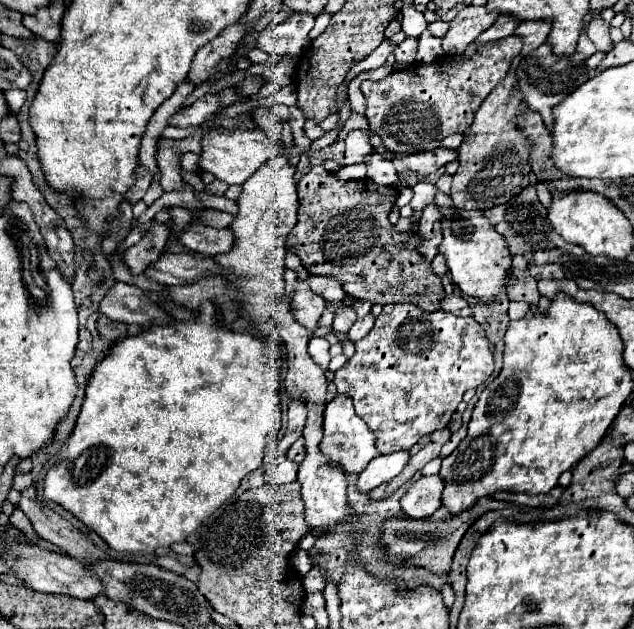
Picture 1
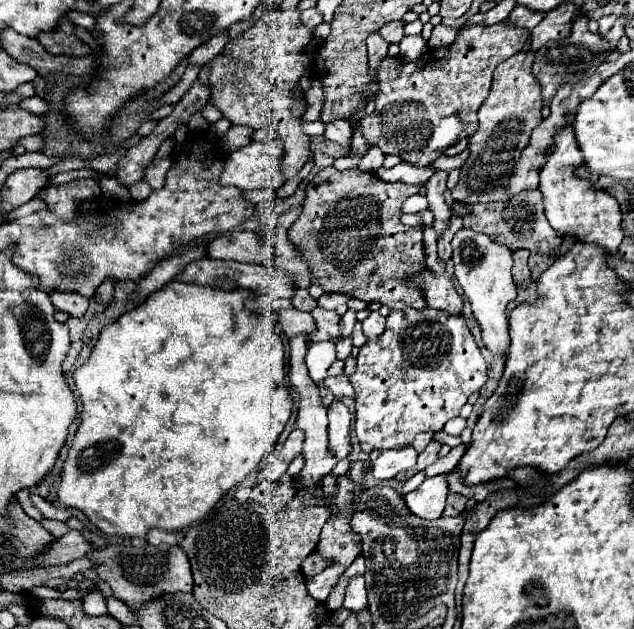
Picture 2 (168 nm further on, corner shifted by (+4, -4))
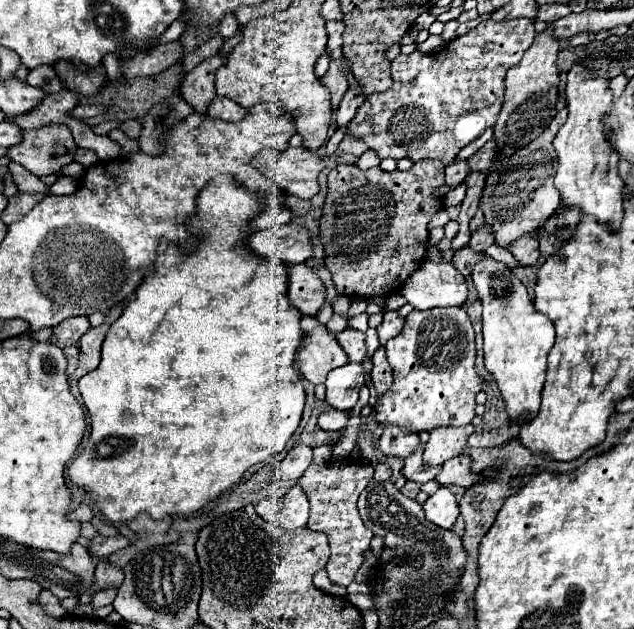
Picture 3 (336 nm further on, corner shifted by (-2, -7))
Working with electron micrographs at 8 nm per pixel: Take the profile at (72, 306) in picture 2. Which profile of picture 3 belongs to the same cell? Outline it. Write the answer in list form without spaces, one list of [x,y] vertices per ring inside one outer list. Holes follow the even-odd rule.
[[[75,316],[75,318],[67,318],[65,322],[61,322],[55,330],[53,336],[49,338],[51,344],[59,346],[59,348],[67,348],[77,344],[77,340],[89,330],[89,320],[83,316]]]

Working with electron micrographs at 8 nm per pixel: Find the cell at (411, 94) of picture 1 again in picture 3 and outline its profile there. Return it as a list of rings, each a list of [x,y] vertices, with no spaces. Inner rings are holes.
[[[513,18],[501,22],[487,20],[469,34],[451,40],[443,46],[443,50],[435,54],[399,54],[391,62],[393,86],[387,92],[371,94],[367,102],[357,108],[355,118],[349,122],[349,132],[355,138],[367,142],[381,158],[411,158],[413,162],[437,158],[443,164],[453,162],[463,146],[467,146],[469,142],[479,138],[489,126],[493,126],[503,106],[505,74],[509,68],[519,64],[525,50],[531,46],[535,34],[537,32],[533,28],[533,20],[529,18]],[[375,100],[383,100],[383,110],[375,110]]]

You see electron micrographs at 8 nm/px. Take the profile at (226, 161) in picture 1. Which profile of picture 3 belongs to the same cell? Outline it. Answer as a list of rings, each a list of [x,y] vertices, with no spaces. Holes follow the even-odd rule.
[[[287,148],[285,152],[265,150],[253,160],[253,166],[271,178],[277,186],[299,198],[313,198],[319,192],[319,172],[327,166],[323,156],[307,148]]]

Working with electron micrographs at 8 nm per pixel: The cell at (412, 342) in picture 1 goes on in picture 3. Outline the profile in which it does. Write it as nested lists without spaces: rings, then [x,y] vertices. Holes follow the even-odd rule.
[[[431,308],[431,310],[425,310],[425,312],[413,310],[405,318],[403,332],[387,342],[387,358],[389,358],[389,366],[393,370],[395,380],[393,380],[391,390],[385,396],[381,396],[377,400],[377,406],[375,406],[375,418],[381,422],[381,426],[393,426],[395,424],[395,426],[411,428],[415,432],[423,432],[423,430],[431,432],[437,426],[467,426],[473,420],[473,416],[475,416],[475,394],[481,392],[483,386],[481,386],[481,378],[475,374],[475,334],[473,334],[473,326],[471,326],[471,320],[469,320],[469,316],[463,308]]]

